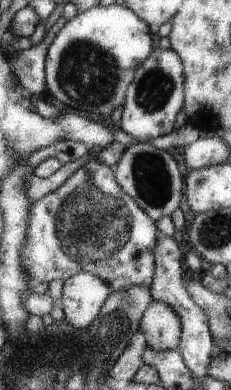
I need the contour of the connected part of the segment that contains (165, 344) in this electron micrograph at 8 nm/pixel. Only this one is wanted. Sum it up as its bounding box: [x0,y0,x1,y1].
[139,300,180,352]

